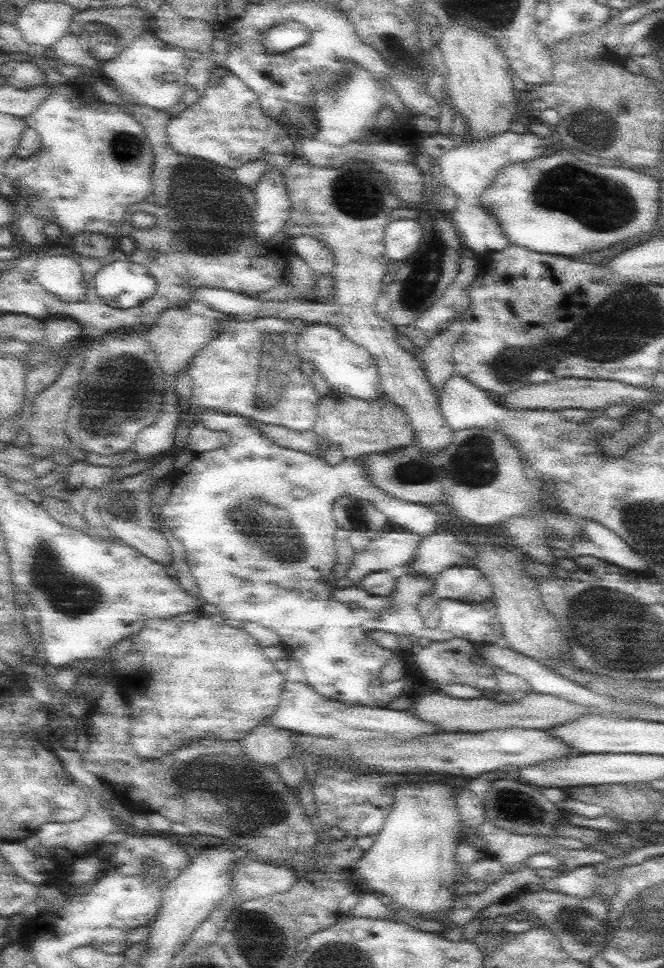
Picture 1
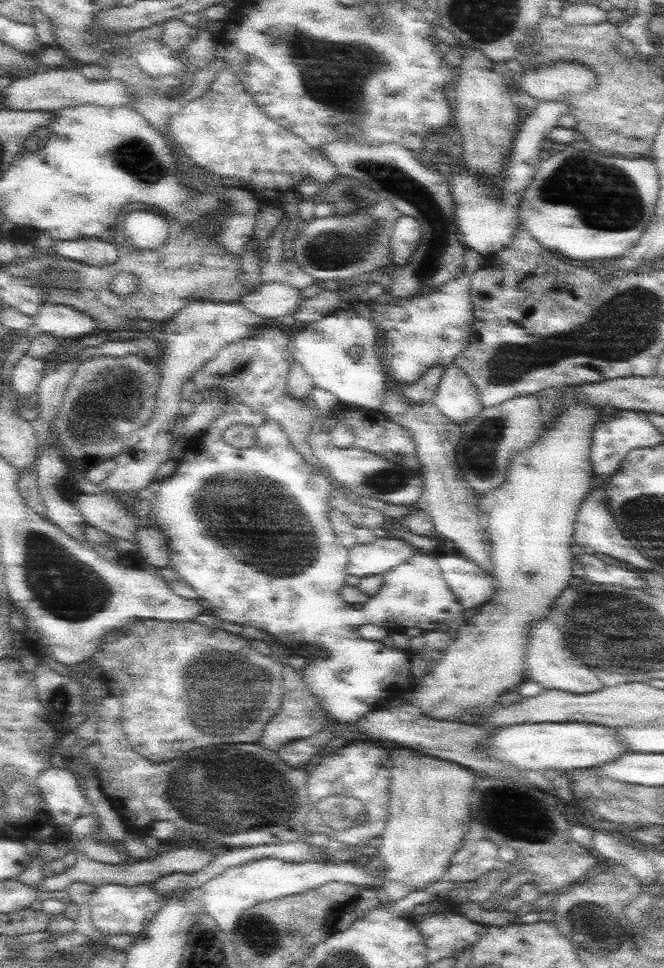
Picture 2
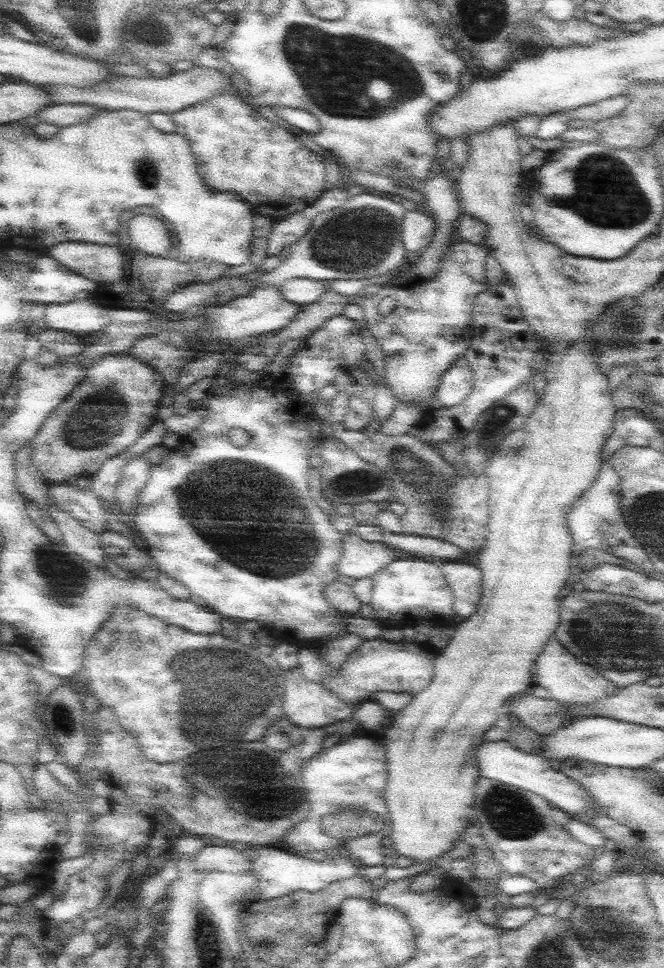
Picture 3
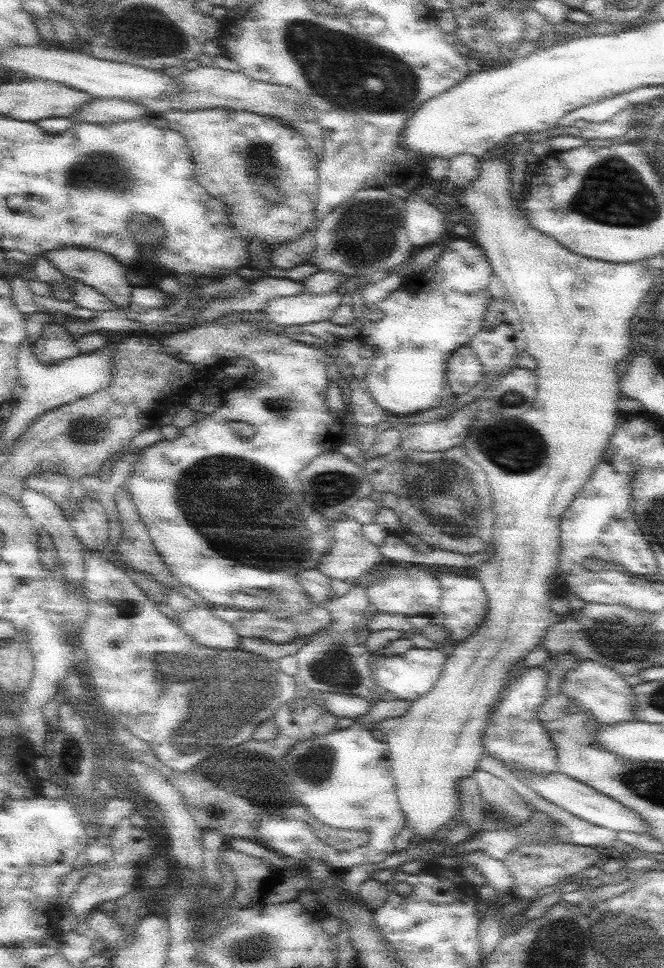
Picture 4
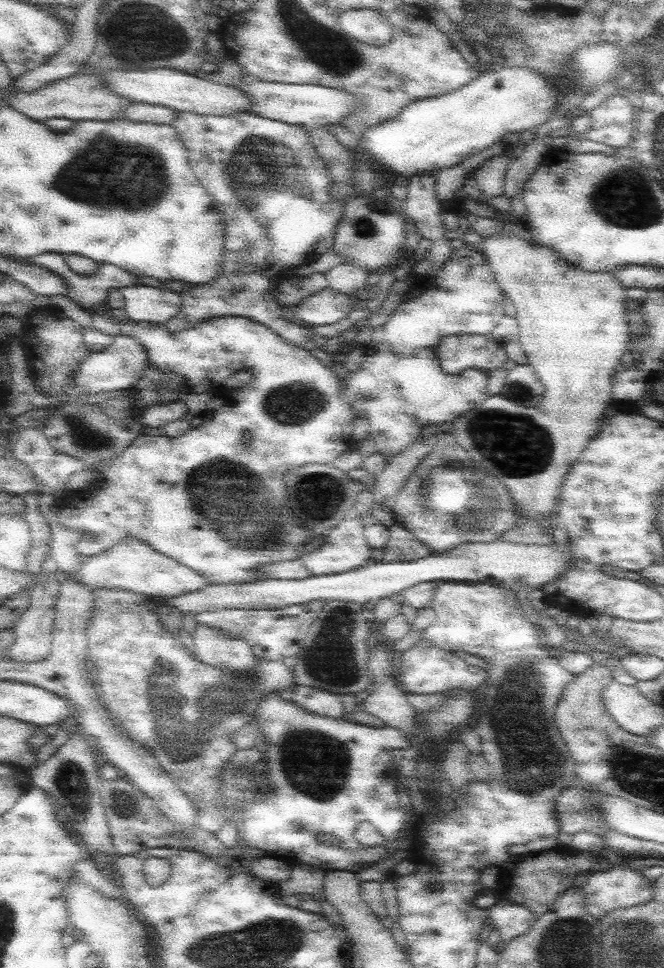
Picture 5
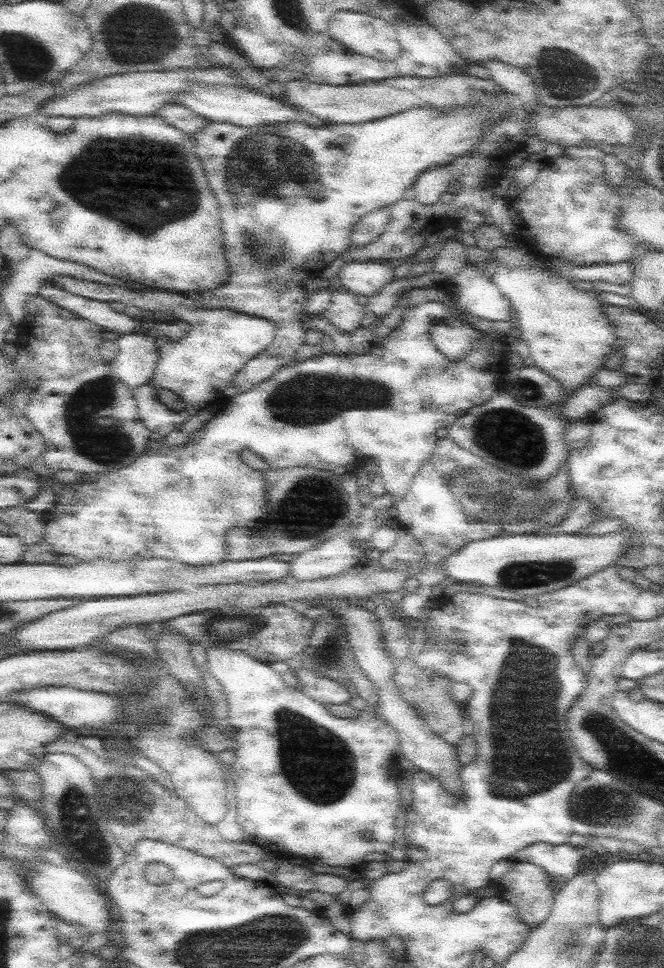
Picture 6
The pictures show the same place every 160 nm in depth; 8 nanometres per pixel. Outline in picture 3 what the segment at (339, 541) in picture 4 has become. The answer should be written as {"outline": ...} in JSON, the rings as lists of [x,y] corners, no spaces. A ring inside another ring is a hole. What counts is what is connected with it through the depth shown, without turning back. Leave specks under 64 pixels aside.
{"outline":[[[357,531],[348,532],[343,536],[343,555],[338,563],[338,573],[356,581],[374,578],[400,557],[400,553],[384,544],[383,540],[371,543],[364,540]]]}

